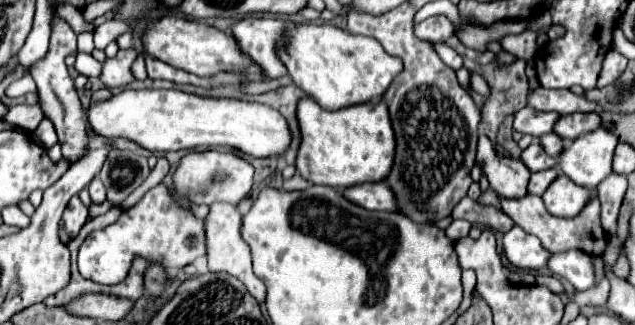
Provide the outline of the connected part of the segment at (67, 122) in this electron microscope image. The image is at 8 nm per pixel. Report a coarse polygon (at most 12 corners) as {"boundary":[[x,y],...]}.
{"boundary":[[51,23],[45,59],[31,67],[41,109],[53,121],[63,159],[83,159],[87,121],[65,57],[77,35]]}

